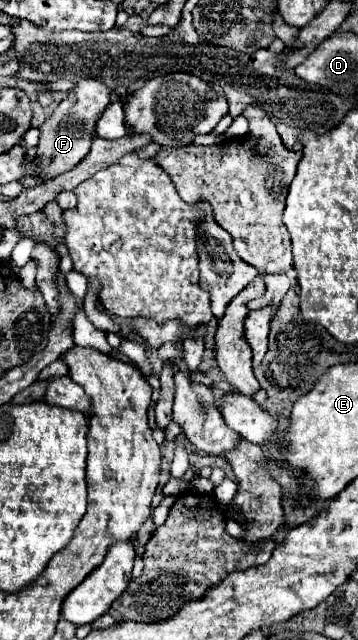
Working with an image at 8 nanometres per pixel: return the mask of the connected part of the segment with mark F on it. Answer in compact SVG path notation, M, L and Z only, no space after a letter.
M82 76L76 82L74 90L68 92L66 100L62 100L52 112L52 116L40 126L42 134L40 134L36 156L44 156L44 176L40 176L44 182L72 170L90 152L90 144L92 144L90 136L94 132L94 124L104 112L104 108L108 106L108 102L110 102L108 86L104 86L100 78Z

